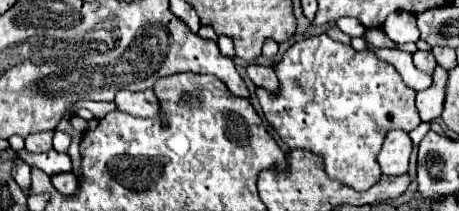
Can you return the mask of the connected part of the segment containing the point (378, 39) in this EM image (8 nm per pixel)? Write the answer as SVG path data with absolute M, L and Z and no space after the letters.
M367 29L365 41L375 45L375 47L387 47L387 49L397 49L397 45L381 31L381 29Z

